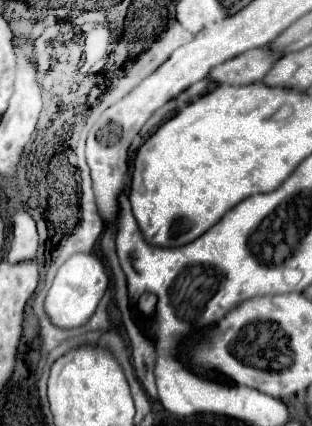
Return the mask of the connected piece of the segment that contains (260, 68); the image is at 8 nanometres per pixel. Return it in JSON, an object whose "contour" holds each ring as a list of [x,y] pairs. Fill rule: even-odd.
{"contour":[[[269,46],[247,50],[221,66],[215,66],[209,72],[209,78],[219,84],[249,84],[263,80],[265,74],[275,66],[275,62],[281,58],[281,52],[271,50]]]}

